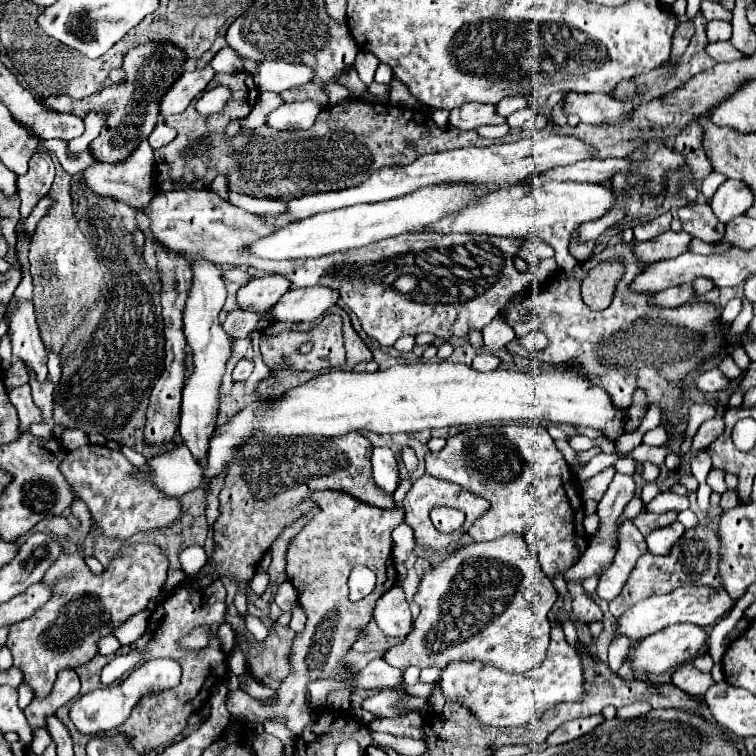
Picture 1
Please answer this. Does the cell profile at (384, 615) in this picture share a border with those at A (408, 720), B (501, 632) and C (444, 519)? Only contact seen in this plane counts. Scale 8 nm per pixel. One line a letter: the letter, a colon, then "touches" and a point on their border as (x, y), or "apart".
A: apart
B: touches (408, 633)
C: apart

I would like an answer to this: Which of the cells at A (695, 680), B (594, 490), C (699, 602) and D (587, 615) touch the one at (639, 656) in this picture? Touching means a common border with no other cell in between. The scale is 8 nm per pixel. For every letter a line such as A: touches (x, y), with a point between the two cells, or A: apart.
A: touches (682, 663)
B: apart
C: touches (670, 625)
D: apart

